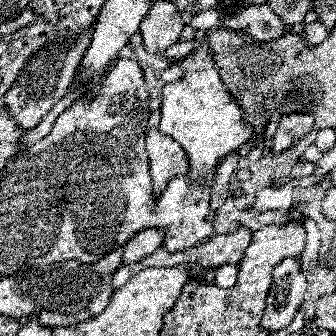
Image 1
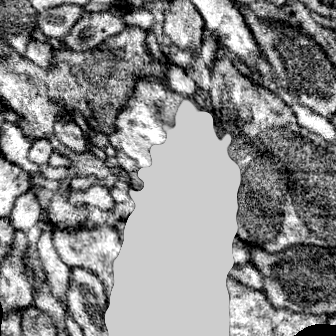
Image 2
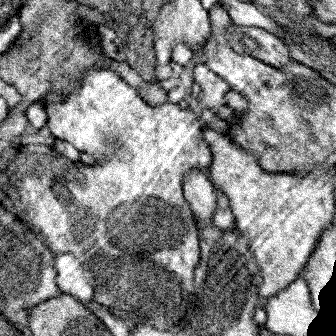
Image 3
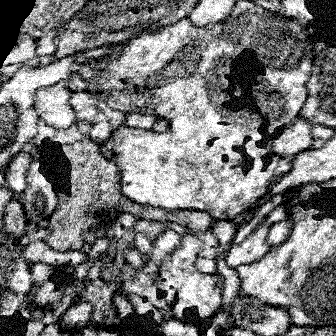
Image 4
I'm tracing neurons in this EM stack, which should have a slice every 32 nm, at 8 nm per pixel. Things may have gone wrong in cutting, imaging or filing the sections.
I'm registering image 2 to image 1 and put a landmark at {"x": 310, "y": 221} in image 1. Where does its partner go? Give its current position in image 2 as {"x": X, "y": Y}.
{"x": 49, "y": 227}

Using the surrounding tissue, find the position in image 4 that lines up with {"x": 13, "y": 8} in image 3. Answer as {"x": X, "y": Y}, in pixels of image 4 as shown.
{"x": 41, "y": 224}

